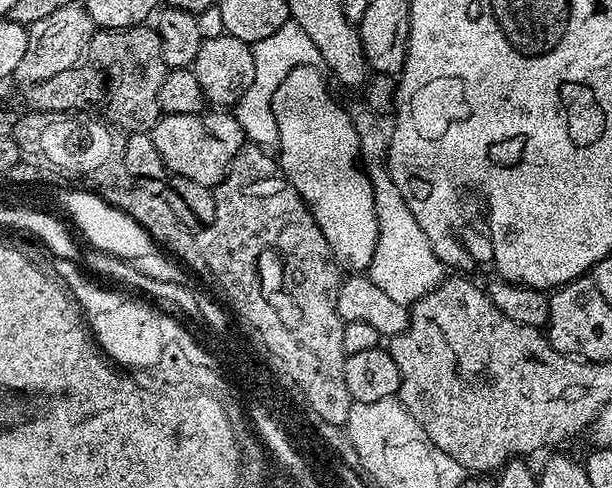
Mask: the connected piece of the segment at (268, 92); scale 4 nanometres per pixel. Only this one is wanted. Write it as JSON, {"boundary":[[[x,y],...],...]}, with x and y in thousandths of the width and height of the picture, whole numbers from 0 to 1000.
{"boundary":[[[480,45],[462,49],[446,74],[428,78],[412,92],[412,109],[415,111],[415,168],[408,168],[408,184],[402,184],[402,193],[395,193],[395,201],[382,215],[382,236],[389,254],[395,258],[404,293],[444,307],[458,293],[454,250],[444,223],[444,203],[454,176],[461,176],[474,143],[502,131],[521,133],[526,121],[520,94],[507,82],[507,70],[500,70],[500,61],[493,61],[493,53]]]}

